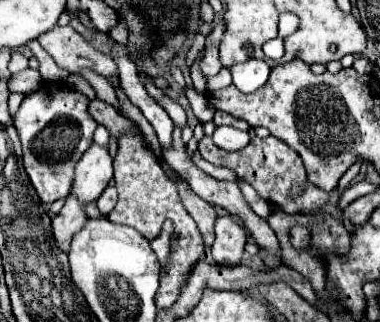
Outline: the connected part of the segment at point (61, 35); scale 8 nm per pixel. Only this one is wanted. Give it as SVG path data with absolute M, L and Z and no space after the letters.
M55 26L53 30L41 34L37 40L59 68L71 74L83 68L91 68L103 76L113 76L113 82L117 82L117 64L87 44L85 38L79 36L71 26Z

